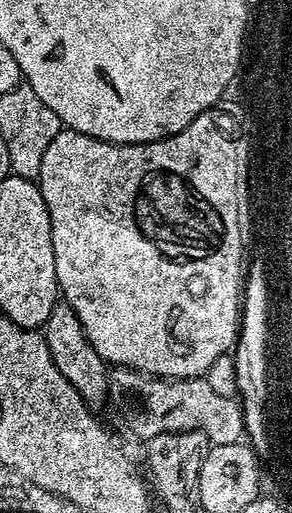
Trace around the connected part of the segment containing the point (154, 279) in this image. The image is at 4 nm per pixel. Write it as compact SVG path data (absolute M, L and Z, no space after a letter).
M216 107L197 115L189 127L177 131L177 135L136 145L114 145L96 137L79 133L75 129L60 128L57 139L49 143L41 159L41 171L37 184L49 211L53 259L57 267L57 283L62 300L72 308L84 328L94 351L111 367L136 369L148 377L186 379L203 377L217 355L228 352L240 335L241 298L244 296L245 257L243 261L243 232L241 202L243 200L243 162L241 151L235 142L235 132L229 128L235 124L230 112Z

